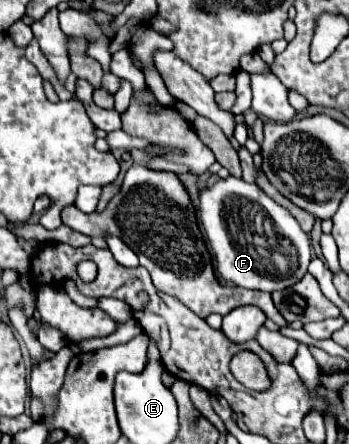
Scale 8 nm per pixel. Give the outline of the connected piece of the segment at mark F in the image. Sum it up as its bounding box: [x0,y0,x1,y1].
[196,176,312,292]

